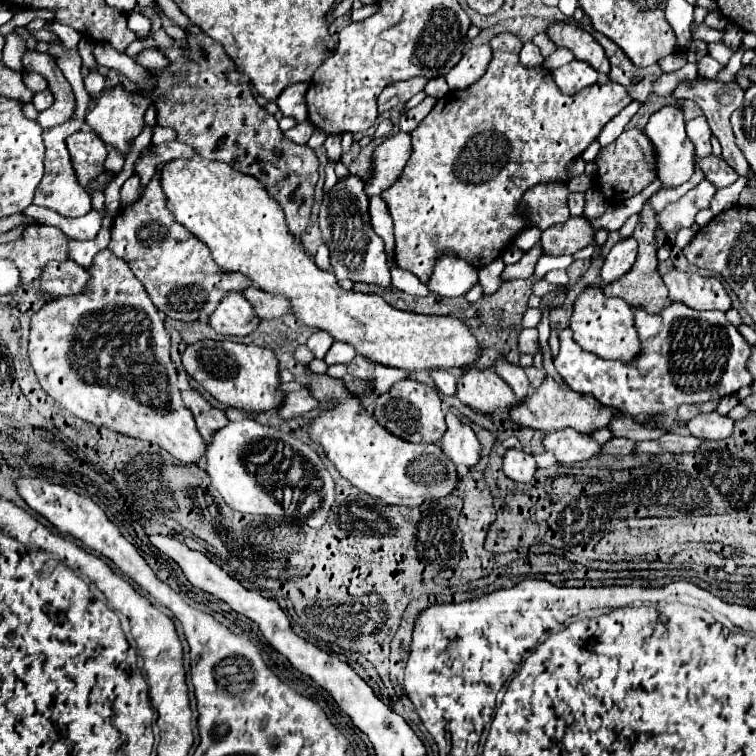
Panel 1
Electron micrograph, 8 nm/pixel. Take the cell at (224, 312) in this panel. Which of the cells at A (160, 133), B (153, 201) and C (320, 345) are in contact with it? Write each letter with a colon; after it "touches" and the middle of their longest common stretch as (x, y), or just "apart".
A: apart
B: touches (220, 300)
C: apart

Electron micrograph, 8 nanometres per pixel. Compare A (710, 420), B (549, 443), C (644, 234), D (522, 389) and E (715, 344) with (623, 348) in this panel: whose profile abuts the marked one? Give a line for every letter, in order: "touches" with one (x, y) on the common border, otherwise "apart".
A: apart
B: apart
C: touches (616, 296)
D: apart
E: touches (596, 354)

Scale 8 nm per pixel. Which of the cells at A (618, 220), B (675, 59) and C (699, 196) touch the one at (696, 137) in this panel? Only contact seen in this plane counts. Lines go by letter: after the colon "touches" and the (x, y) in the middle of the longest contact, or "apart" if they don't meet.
A: apart
B: apart
C: apart

